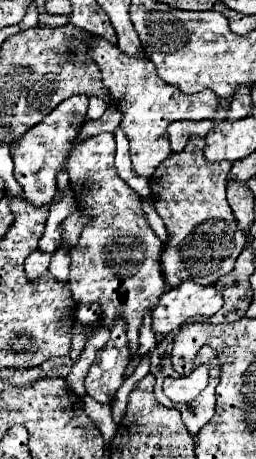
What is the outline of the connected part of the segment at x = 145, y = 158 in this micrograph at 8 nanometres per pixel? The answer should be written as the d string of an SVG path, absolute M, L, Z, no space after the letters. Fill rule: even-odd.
M85 34L83 42L89 44L93 62L99 66L103 74L103 84L109 90L109 96L113 100L123 100L125 102L111 102L123 112L123 120L119 128L127 134L127 140L131 144L131 162L133 162L133 172L137 176L153 176L157 166L167 160L173 150L169 146L169 136L167 136L167 126L173 120L213 120L217 110L219 110L219 98L213 94L213 90L201 90L199 94L183 94L175 86L165 84L153 66L153 62L141 52L137 56L123 54L119 46L107 42L105 38Z

